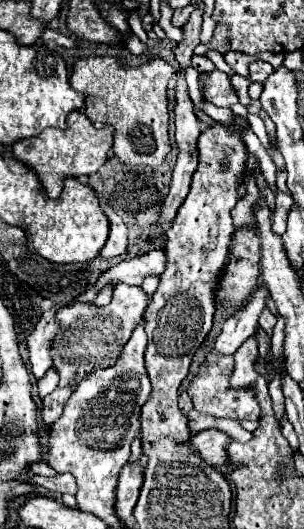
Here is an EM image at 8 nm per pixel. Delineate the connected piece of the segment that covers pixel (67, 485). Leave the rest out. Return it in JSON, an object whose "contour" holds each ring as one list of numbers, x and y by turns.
{"contour":[[33,475,27,479,27,483,33,483,33,485,39,485,39,487,45,487,47,491,51,493,71,493,75,495,77,493,77,487,75,487,75,479,73,475,55,475,55,477,39,477,39,475]]}

